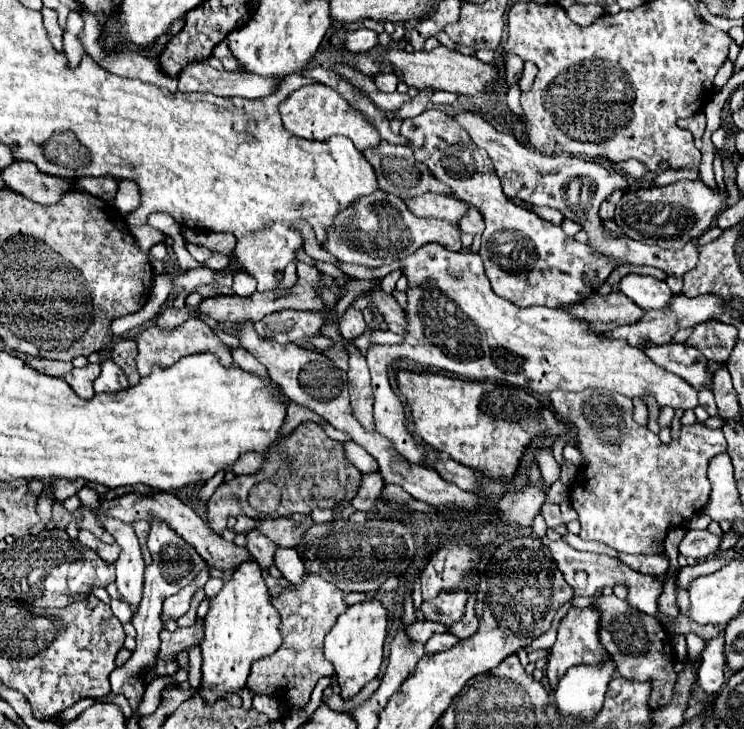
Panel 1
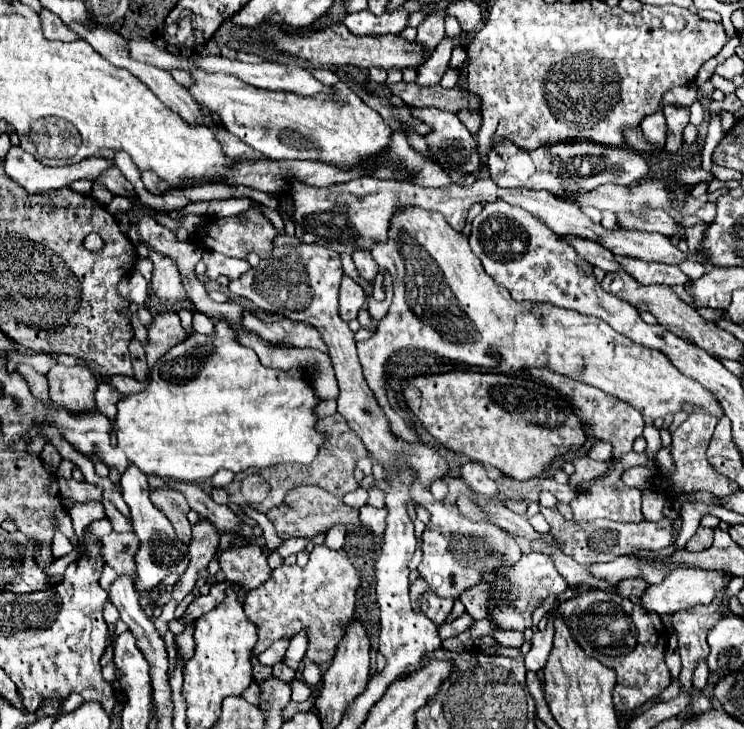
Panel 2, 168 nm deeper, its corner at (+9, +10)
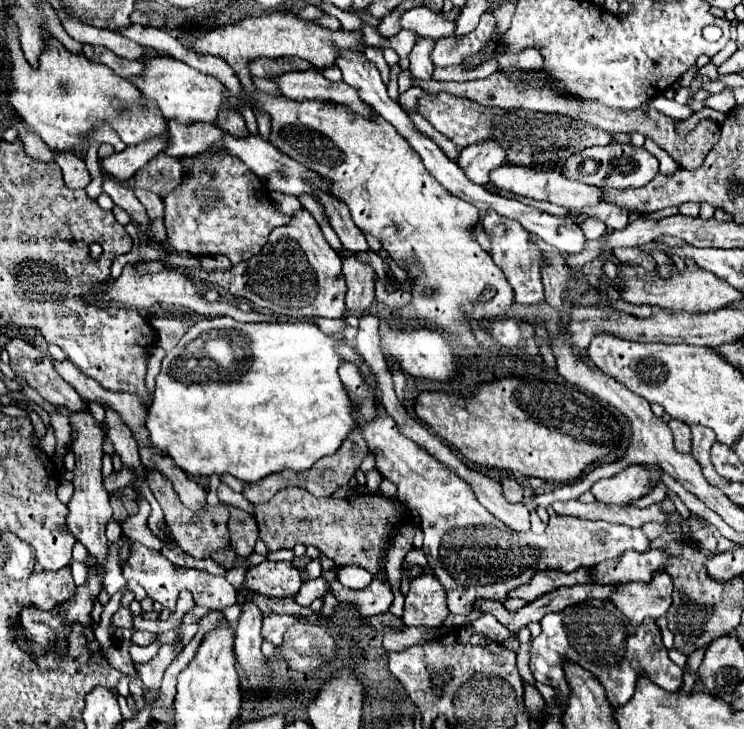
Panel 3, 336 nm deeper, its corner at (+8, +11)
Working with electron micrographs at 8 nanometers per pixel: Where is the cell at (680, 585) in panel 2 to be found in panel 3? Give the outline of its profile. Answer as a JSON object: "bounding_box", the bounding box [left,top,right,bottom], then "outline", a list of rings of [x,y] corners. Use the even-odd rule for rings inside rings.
{"bounding_box":[609,571,671,627],"outline":[[[665,571],[653,573],[649,583],[615,585],[609,601],[629,619],[633,627],[641,625],[645,617],[659,619],[665,615],[671,603],[671,579]]]}

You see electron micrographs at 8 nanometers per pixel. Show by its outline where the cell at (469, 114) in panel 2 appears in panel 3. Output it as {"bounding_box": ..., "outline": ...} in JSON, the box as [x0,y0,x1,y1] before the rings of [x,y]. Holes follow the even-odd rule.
{"bounding_box":[399,87,631,165],"outline":[[[419,87],[409,89],[399,97],[404,111],[421,113],[437,131],[447,135],[459,149],[469,147],[481,141],[497,141],[507,147],[509,163],[517,165],[543,165],[549,163],[565,163],[569,155],[579,153],[579,149],[593,147],[593,145],[607,145],[607,143],[629,143],[631,135],[627,133],[605,133],[595,129],[593,125],[573,119],[561,117],[555,113],[541,113],[529,109],[497,109],[497,107],[481,107],[475,101],[465,97],[455,97],[449,93],[427,93]]]}

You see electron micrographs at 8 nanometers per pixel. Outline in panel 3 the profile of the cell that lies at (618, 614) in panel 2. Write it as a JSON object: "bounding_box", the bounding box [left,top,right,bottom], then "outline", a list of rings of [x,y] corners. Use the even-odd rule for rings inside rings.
{"bounding_box":[531,611,683,707],"outline":[[[559,611],[545,615],[541,627],[543,633],[531,641],[531,671],[537,681],[557,689],[563,697],[571,693],[565,679],[565,663],[577,663],[587,669],[605,687],[611,707],[621,707],[633,697],[639,671],[645,671],[651,681],[669,693],[677,693],[683,685],[683,669],[669,659],[653,619],[633,629],[625,617],[615,623],[565,623],[565,611]]]}

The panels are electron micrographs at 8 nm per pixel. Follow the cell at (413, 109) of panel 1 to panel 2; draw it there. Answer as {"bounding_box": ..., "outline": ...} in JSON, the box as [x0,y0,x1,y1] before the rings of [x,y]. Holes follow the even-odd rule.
{"bounding_box":[416,38,464,86],"outline":[[[444,38],[436,50],[432,52],[432,56],[428,58],[428,62],[424,62],[424,66],[420,66],[418,70],[418,78],[416,84],[418,86],[436,86],[442,78],[442,74],[448,68],[450,62],[450,52],[454,46],[464,46],[464,40],[456,40],[456,38]]]}

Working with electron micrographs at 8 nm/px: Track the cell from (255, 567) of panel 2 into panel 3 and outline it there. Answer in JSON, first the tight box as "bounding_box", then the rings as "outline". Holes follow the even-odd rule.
{"bounding_box":[245,561,303,597],"outline":[[[263,561],[247,571],[245,585],[267,597],[295,597],[303,585],[301,573],[289,561]]]}

